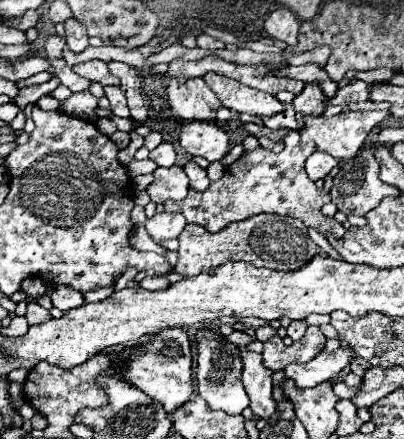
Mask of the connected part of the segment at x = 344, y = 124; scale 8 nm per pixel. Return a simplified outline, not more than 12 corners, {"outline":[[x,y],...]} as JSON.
{"outline":[[386,114],[304,116],[302,142],[352,160]]}

